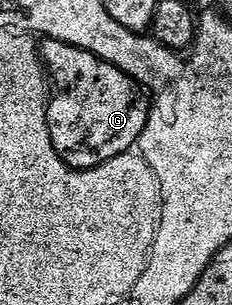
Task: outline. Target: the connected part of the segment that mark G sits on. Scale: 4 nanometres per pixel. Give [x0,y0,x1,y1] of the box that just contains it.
[39,39,152,170]

